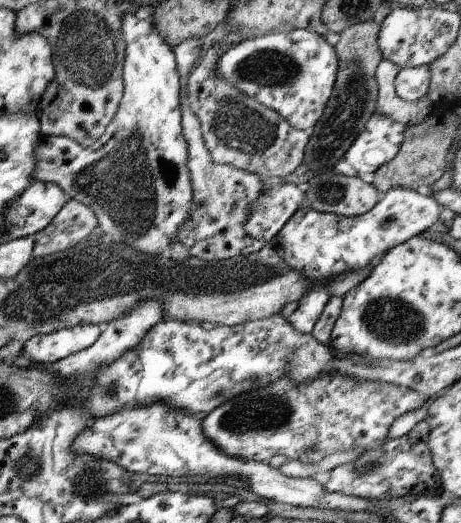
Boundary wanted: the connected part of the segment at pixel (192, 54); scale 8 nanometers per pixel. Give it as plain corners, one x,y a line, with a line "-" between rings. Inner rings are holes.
191,37
173,48
179,77
182,81
180,109
183,136
188,146
187,168
191,173
191,184
193,185
191,219
189,219
188,225
185,223
181,225
181,229
179,229
181,235
179,235
178,241
185,246
190,257
207,262
227,261
236,256
243,257
249,253
260,251
266,244
265,241
259,241
245,233
245,225
247,225
251,207
259,201
259,197
263,197
266,183
259,178
258,174
213,161
211,153
205,146
199,117
196,117
195,113
191,111
191,105
187,101
189,72
197,59
200,59
199,54
202,49
200,39
201,37

